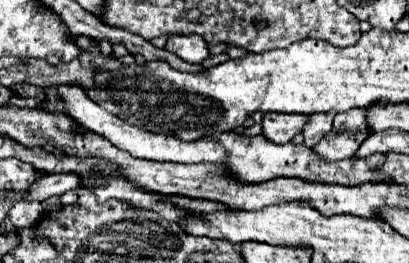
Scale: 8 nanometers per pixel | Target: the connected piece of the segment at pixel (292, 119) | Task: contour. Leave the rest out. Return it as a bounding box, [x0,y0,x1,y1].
[262,114,308,144]

